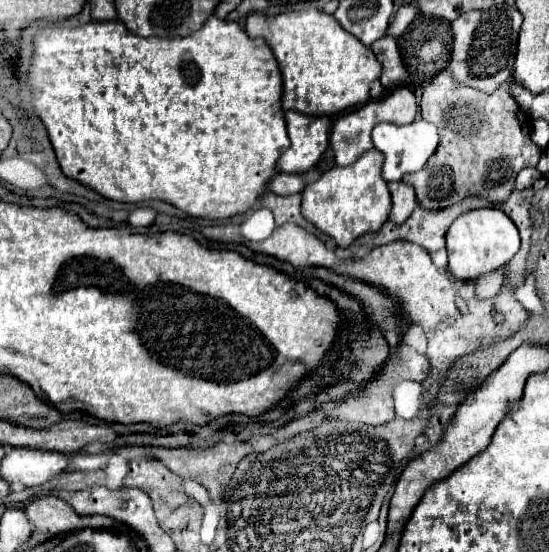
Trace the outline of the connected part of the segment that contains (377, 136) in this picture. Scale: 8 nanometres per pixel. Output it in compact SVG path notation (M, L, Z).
M416 119L408 125L380 123L372 129L372 141L374 141L374 147L378 151L382 151L386 157L384 167L382 167L382 177L386 181L400 181L402 175L420 171L426 165L426 161L438 147L438 131L436 131L436 125L432 125L424 119Z

